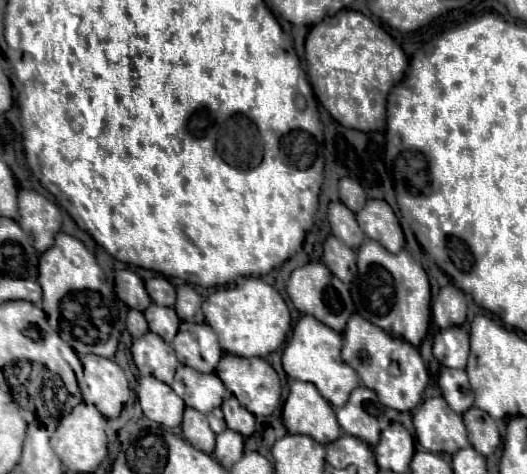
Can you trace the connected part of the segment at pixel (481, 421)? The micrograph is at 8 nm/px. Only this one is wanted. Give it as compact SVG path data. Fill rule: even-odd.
M478 407L468 409L462 417L464 425L468 427L470 445L482 455L492 455L494 449L500 445L500 433L494 419L486 411L480 411Z

